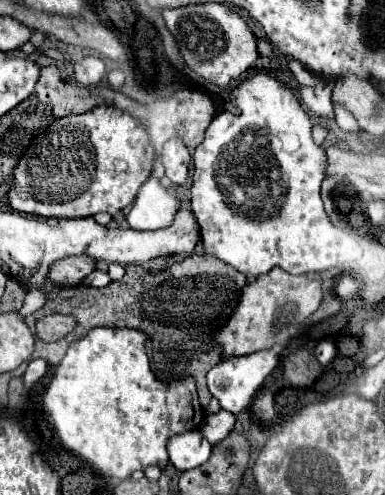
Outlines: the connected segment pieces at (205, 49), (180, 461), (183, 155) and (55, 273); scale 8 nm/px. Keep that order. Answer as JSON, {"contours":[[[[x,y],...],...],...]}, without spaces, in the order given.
{"contours":[[[[203,3],[179,9],[165,9],[163,19],[179,45],[185,65],[209,83],[229,87],[237,83],[237,79],[241,79],[243,73],[253,69],[259,59],[257,37],[253,35],[251,27],[243,21],[243,17],[235,13],[229,5]]],[[[189,431],[171,437],[167,451],[169,451],[171,465],[177,471],[187,471],[187,469],[201,467],[209,459],[211,445],[199,431]]],[[[171,139],[165,143],[161,161],[165,165],[165,175],[173,185],[183,185],[189,177],[189,163],[191,163],[191,153],[183,145],[181,139]]],[[[65,257],[51,269],[49,279],[65,285],[77,285],[91,271],[95,271],[95,265],[89,257]]]]}

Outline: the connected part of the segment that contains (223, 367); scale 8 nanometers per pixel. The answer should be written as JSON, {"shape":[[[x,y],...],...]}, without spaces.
{"shape":[[[273,349],[267,351],[259,351],[259,353],[251,353],[245,357],[233,357],[227,361],[221,361],[219,365],[215,365],[209,373],[207,373],[207,387],[211,391],[213,397],[219,399],[221,407],[233,415],[245,411],[251,407],[251,403],[255,401],[263,381],[269,377],[269,373],[279,365],[279,355]]]}

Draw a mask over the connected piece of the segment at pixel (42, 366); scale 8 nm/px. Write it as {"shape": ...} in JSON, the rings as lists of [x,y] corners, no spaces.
{"shape":[[[33,359],[33,361],[31,361],[31,365],[27,367],[25,375],[23,375],[25,387],[31,387],[35,381],[39,381],[39,379],[45,375],[47,367],[49,367],[49,363],[47,363],[45,359]]]}

